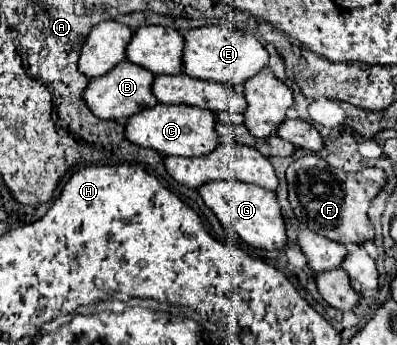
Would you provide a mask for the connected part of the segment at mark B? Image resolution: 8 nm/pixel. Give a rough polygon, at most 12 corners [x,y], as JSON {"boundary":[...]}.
{"boundary":[[125,59],[89,79],[95,117],[127,123],[153,107],[153,75]]}

